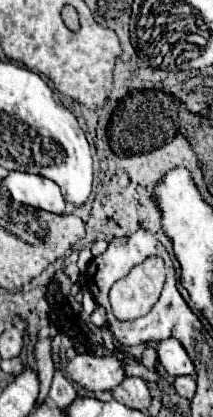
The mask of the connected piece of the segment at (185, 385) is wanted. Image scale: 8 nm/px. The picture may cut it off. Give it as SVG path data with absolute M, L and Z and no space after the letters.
M179 376L175 378L175 390L183 396L183 398L193 398L197 392L197 382L193 376Z

